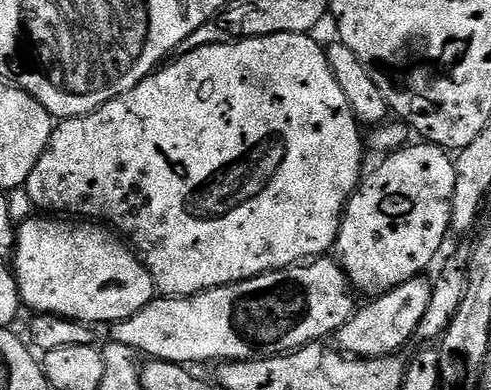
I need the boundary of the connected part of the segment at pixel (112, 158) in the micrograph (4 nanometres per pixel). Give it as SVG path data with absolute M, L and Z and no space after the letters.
M276 33L268 37L245 39L239 43L208 45L192 49L192 53L187 55L178 55L173 61L159 67L153 75L140 81L128 93L108 101L97 111L78 115L75 119L61 120L55 126L36 169L32 169L25 189L39 212L93 221L121 236L146 266L155 288L163 296L196 295L202 291L244 282L283 267L292 267L295 263L317 259L333 248L338 239L338 230L342 227L342 214L346 211L350 196L358 190L364 178L364 135L358 130L359 121L348 105L348 97L344 97L344 89L336 85L336 77L328 65L323 44L318 44L314 37Z

